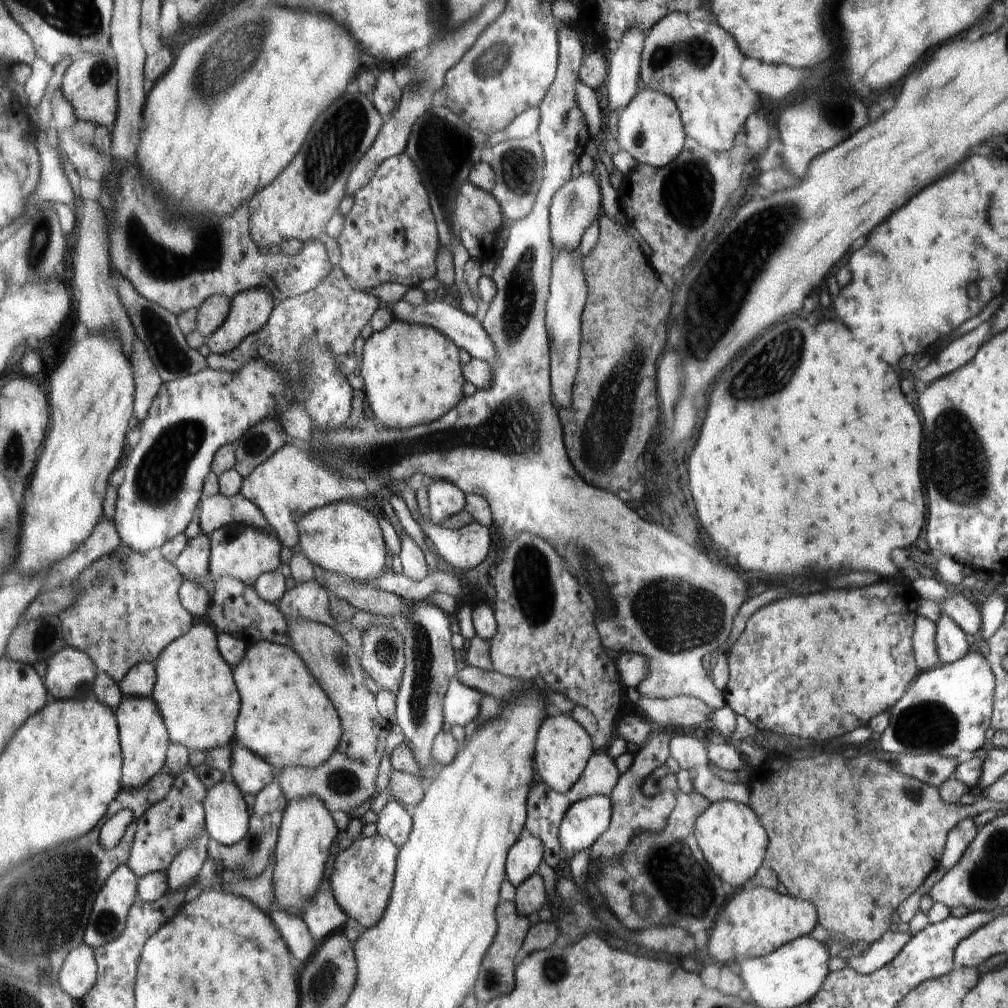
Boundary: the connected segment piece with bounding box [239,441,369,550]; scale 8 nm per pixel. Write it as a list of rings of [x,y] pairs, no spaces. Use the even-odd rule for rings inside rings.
[[[287,442],[270,459],[260,464],[252,475],[243,478],[239,492],[246,500],[257,504],[265,519],[273,526],[283,546],[296,550],[299,542],[297,522],[306,513],[340,501],[353,501],[367,493],[362,481],[343,479],[328,469],[305,445]],[[297,514],[297,522],[293,515]]]

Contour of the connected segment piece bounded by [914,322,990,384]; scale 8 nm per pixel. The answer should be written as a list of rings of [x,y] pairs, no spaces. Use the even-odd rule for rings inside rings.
[[[990,322],[978,326],[976,330],[964,334],[958,340],[952,340],[926,368],[922,368],[914,374],[916,380],[922,384],[930,384],[934,380],[958,370],[960,366],[968,364],[974,358],[974,354],[978,352],[978,348],[982,346],[982,340],[986,338],[988,330],[990,330]]]

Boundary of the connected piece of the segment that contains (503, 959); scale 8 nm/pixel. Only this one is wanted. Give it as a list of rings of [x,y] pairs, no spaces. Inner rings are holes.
[[[503,900],[496,908],[496,917],[501,928],[498,929],[494,944],[491,945],[488,952],[483,956],[479,975],[474,983],[472,992],[478,998],[480,1006],[488,1004],[496,996],[504,996],[504,994],[510,994],[514,990],[514,964],[516,964],[514,960],[516,960],[518,950],[523,947],[522,942],[525,942],[524,936],[526,936],[526,932],[529,932],[528,928],[530,928],[528,917],[522,917],[517,912],[515,902]]]

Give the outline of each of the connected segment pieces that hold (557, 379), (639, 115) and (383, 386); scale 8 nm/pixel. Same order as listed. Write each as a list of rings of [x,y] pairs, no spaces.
[[[576,249],[569,253],[568,251],[558,251],[558,255],[554,255],[553,270],[551,271],[551,286],[550,286],[550,312],[546,312],[546,320],[550,320],[550,336],[554,336],[554,400],[556,400],[556,408],[568,408],[571,406],[570,400],[573,400],[572,384],[574,384],[575,374],[579,367],[579,348],[581,345],[581,314],[584,310],[587,301],[587,282],[585,281],[584,271],[582,268],[582,260],[579,255],[579,250]]]
[[[644,88],[630,99],[617,122],[617,142],[639,163],[648,163],[654,168],[664,168],[682,152],[686,133],[676,101],[665,93]]]
[[[394,319],[390,326],[384,328],[381,331],[374,331],[373,334],[365,340],[364,347],[362,351],[362,366],[358,368],[357,373],[362,376],[363,380],[363,390],[365,396],[368,396],[368,404],[370,408],[374,410],[374,416],[378,416],[376,420],[382,420],[382,423],[386,427],[386,424],[390,424],[390,428],[394,430],[400,430],[400,428],[408,428],[416,425],[421,425],[425,423],[433,423],[435,420],[441,418],[448,414],[449,411],[452,411],[454,407],[457,407],[462,400],[462,384],[464,384],[464,377],[462,376],[463,368],[460,366],[460,356],[458,356],[458,348],[452,344],[452,341],[445,334],[441,333],[438,329],[426,326],[426,325],[417,325],[416,323],[409,323],[406,321],[401,321]]]

